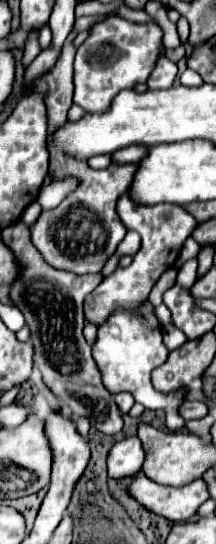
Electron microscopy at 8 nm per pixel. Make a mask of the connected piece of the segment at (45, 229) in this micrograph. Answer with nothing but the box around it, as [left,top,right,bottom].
[31,158,137,274]

